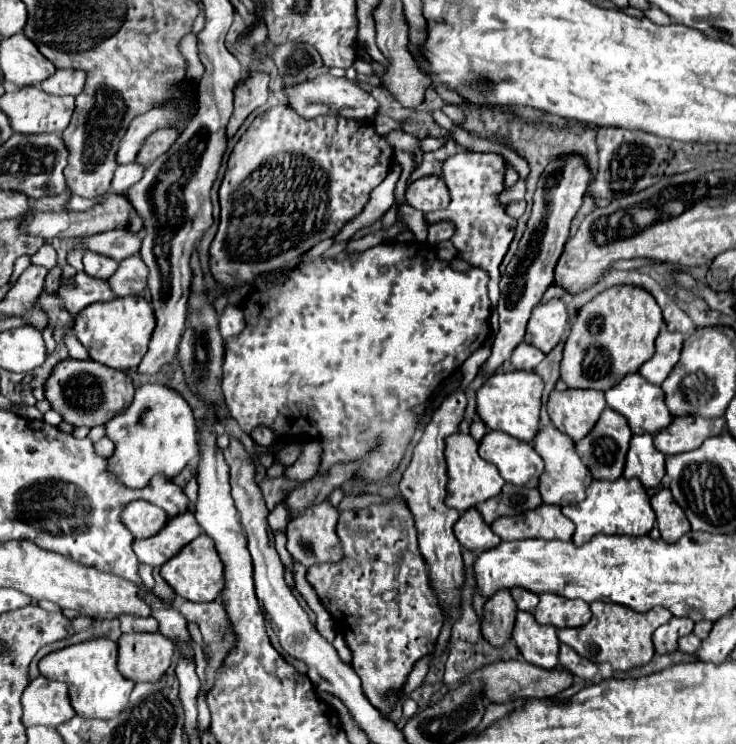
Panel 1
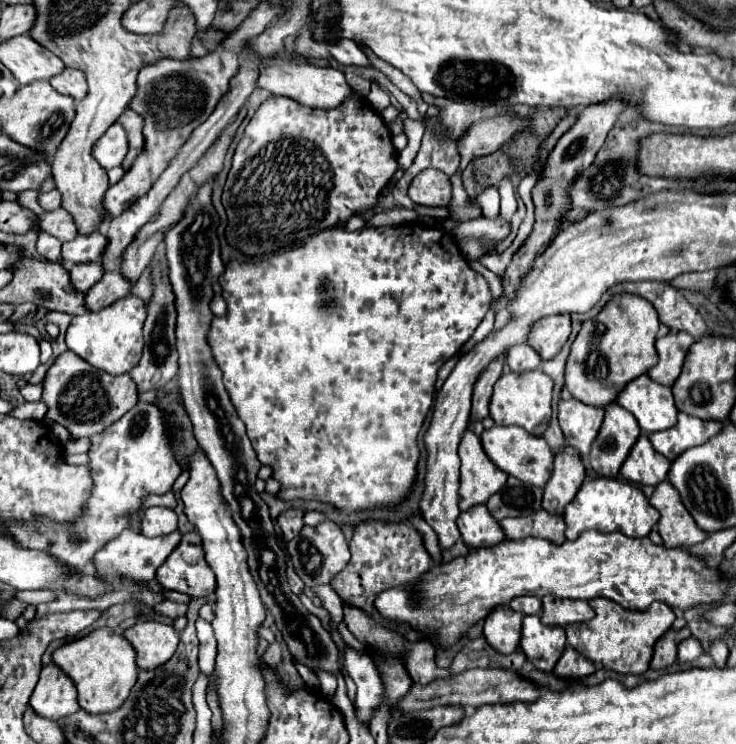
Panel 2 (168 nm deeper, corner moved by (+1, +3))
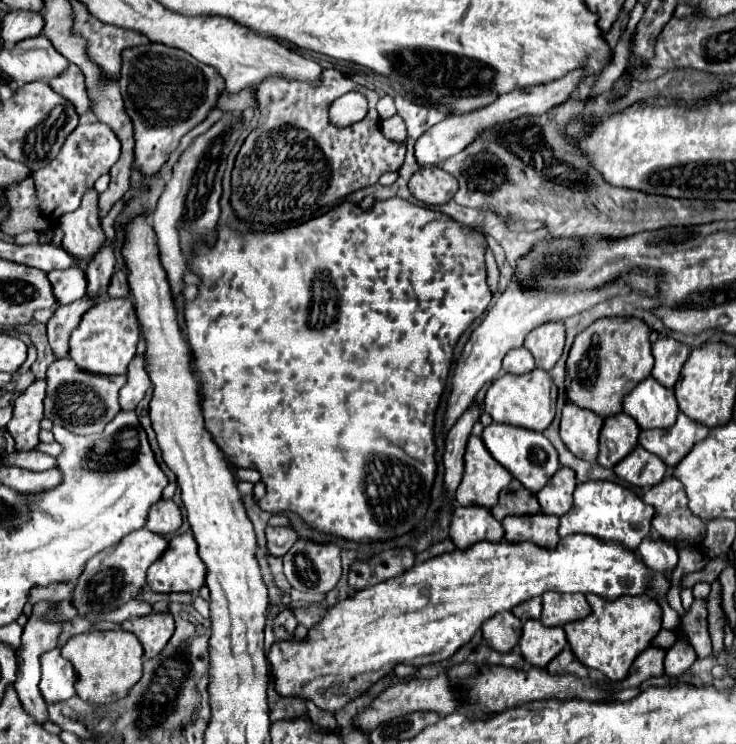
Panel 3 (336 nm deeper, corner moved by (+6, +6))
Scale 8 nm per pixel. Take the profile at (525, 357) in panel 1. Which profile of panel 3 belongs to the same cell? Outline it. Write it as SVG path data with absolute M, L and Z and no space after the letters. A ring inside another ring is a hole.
M517 348L513 352L509 352L509 356L505 356L503 360L503 370L507 374L527 374L535 368L535 360L529 354L529 350L525 348Z

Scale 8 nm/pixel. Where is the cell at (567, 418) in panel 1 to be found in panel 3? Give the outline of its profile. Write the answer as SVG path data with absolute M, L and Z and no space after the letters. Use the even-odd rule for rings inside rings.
M575 404L563 406L561 438L567 448L585 462L595 462L599 456L599 432L603 418Z

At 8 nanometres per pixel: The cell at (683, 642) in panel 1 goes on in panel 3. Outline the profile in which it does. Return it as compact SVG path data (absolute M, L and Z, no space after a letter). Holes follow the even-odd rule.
M677 640L665 654L665 674L671 678L679 678L683 672L687 672L693 662L697 660L695 650L689 642Z

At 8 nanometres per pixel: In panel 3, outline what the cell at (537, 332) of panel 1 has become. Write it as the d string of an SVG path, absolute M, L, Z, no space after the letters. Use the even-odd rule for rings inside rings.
M543 324L537 332L529 332L525 338L525 348L533 354L535 362L543 370L551 370L561 358L565 346L565 326L563 324Z

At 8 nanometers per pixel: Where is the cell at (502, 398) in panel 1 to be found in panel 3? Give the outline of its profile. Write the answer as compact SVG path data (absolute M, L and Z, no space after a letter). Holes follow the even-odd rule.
M535 368L529 374L515 376L515 374L505 374L497 378L485 396L485 410L491 414L495 422L505 422L513 426L523 426L527 430L547 430L549 424L555 418L555 406L557 406L557 386L549 372Z

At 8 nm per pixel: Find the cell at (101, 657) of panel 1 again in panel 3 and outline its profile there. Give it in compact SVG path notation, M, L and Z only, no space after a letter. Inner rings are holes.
M125 630L77 634L67 640L67 644L61 648L61 654L73 662L77 672L75 690L81 700L89 704L109 704L127 696L127 692L143 676L143 646L135 634Z

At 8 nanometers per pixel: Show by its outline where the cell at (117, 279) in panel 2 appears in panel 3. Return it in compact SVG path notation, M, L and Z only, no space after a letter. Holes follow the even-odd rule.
M81 298L73 304L67 304L65 308L57 308L55 316L47 322L47 336L51 350L55 358L67 358L69 356L69 336L71 330L79 324L81 316L95 304L97 300Z

